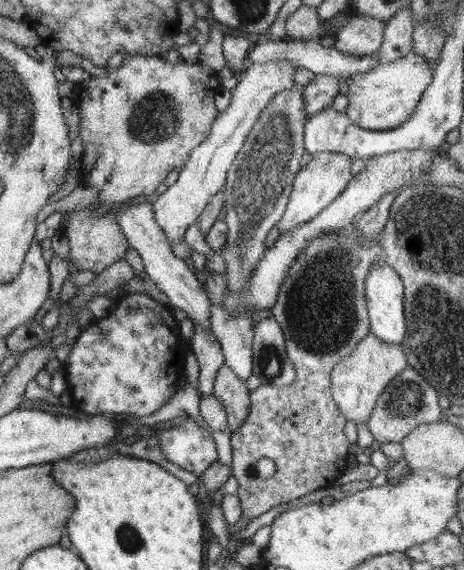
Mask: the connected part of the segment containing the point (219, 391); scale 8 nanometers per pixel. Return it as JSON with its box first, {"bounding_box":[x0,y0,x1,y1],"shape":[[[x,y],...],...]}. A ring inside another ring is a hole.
{"bounding_box":[213,364,250,433],"shape":[[[221,364],[218,367],[217,379],[215,379],[215,390],[213,394],[223,404],[226,411],[227,429],[232,433],[236,432],[246,420],[250,410],[250,390],[243,381],[237,378],[237,375],[227,367],[227,364]]]}

